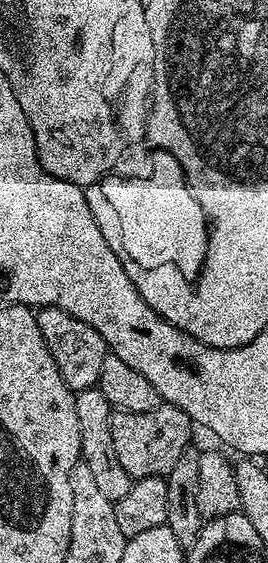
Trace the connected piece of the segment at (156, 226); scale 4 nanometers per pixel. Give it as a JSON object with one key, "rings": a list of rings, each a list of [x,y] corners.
{"rings":[[[182,168],[181,177],[185,177],[185,185],[177,185],[169,193],[169,189],[141,189],[141,181],[133,181],[133,177],[104,176],[97,184],[97,197],[109,209],[105,209],[105,217],[97,213],[91,220],[103,231],[105,245],[111,247],[123,271],[145,277],[166,271],[171,278],[169,291],[175,295],[176,302],[187,302],[200,293],[199,286],[209,267],[213,217],[209,217],[208,209],[197,209],[197,189],[193,189],[189,173]]]}

